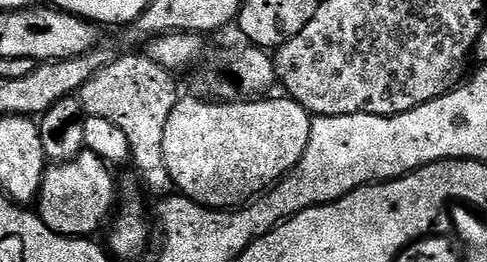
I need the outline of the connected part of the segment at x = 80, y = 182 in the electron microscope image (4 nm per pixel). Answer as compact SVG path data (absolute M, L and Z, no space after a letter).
M87 150L81 152L76 160L65 164L53 163L44 175L44 185L39 192L40 221L59 236L91 237L91 232L98 231L104 219L106 224L114 212L112 203L116 200L116 184L112 181L111 171L113 169L101 156Z

